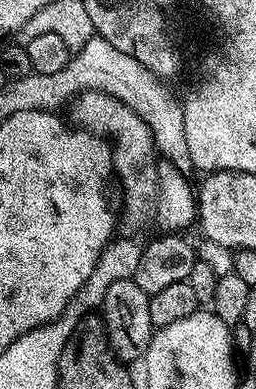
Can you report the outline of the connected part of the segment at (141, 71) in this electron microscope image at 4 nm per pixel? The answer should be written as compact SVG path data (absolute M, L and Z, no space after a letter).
M94 35L70 56L67 67L62 67L55 75L47 75L43 87L39 87L39 111L60 110L60 105L68 106L77 94L91 89L118 97L127 107L131 107L131 111L135 111L135 115L139 115L139 119L143 119L143 123L147 123L158 154L164 160L173 162L176 169L185 171L191 165L187 131L183 131L185 111L182 102L176 101L165 85L168 84L143 67L137 59L117 47L111 47L107 39Z

